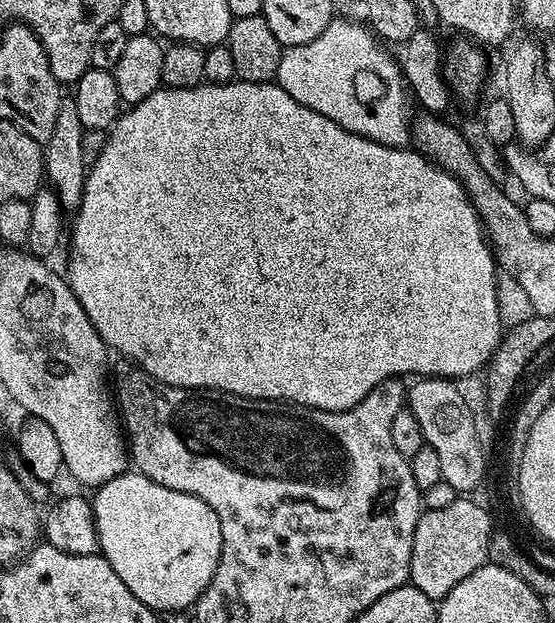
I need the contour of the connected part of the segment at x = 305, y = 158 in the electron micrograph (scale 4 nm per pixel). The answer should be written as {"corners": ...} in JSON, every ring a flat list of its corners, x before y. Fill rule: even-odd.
{"corners":[[234,80,234,81,232,81,232,82,222,82,222,83,220,83,220,84,202,84,202,85,199,85,199,86,192,86,192,87,191,87,191,88,171,88,171,87,170,87,170,86,165,86,165,87,164,87,164,88,162,88,162,89,159,89,159,90,156,90,156,91,155,91,155,92,151,92,151,96,147,96,147,100,139,100,139,101,138,101,138,102,135,102,135,103,132,103,132,105,130,105,130,106,129,106,129,107,128,107,128,109,126,109,126,110,125,110,125,111,124,111,124,113,122,113,122,114,121,114,121,115,120,115,120,117,118,117,118,119,117,119,117,121,116,121,116,122,114,122,114,123,113,123,113,125,112,125,112,127,111,127,111,129,110,129,110,130,109,130,109,131,108,131,108,134,107,134,107,137,106,137,106,139,105,139,105,147,104,147,104,148,103,148,103,152,99,152,99,156,98,156,98,157,97,157,97,159,95,159,95,161,93,161,93,163,92,163,92,164,91,164,91,165,90,165,90,166,89,166,89,167,88,167,88,170,87,170,87,173,86,173,86,176,85,176,85,187,84,187,84,188,83,188,83,196,82,196,82,197,81,197,81,203,79,203,79,204,78,204,78,206,77,206,77,208,76,208,76,211,75,211,75,213,74,213,74,214,73,214,73,215,72,215,72,218,73,218,73,235,71,235,71,236,70,236,70,238,69,238,69,235,68,235,68,238,67,238,67,244,68,244,68,240,69,240,69,274,68,274,68,273,67,273,67,281,68,281,68,284,69,284,69,287,70,287,70,288,71,288,71,292,75,292,75,296,76,296,76,297,77,297,77,299,78,299,78,300,79,300,79,304,83,304,83,312,87,312,87,316,88,316,88,317,89,317,89,319,90,319,90,320,91,320,91,324,95,324,95,332,99,332,99,336,100,336,100,337,101,337,101,339,103,339,103,340,104,340,104,342,105,342,105,345,106,345,106,347,108,347,108,349,109,349,109,350,110,350,110,351,113,351,113,352,116,352,116,350,118,350,118,352,119,352,119,353,121,353,121,354,118,354,118,355,121,355,121,356,124,356,124,357,125,357,125,358,126,358,126,359,128,359,128,361,131,361,131,362,136,362,136,363,137,363,137,365,138,365,138,366,142,366,142,367,143,367,143,369,145,369,145,370,146,370,146,371,147,371,147,373,148,373,148,374,149,374,149,375,151,375,151,377,153,377,153,378,154,378,154,380,156,380,156,381,159,381,159,382,165,382,165,383,167,383,167,384,168,384,168,385,169,385,169,386,182,386,182,387,183,387,183,388,184,388,184,389,185,389,185,390,208,390,208,389,210,389,210,388,212,388,212,389,214,389,214,390,225,390,225,391,226,391,226,392,228,392,228,393,229,393,229,394,234,394,234,395,235,395,235,396,243,396,243,397,244,397,244,398,258,398,258,399,259,399,259,400,271,400,271,401,272,401,272,402,292,402,292,403,293,403,293,405,294,405,294,406,307,406,307,407,309,407,309,409,311,409,311,410,346,410,346,409,347,409,347,408,351,408,351,407,352,407,352,406,354,406,354,405,355,405,355,404,359,404,359,400,363,400,363,396,367,396,367,395,368,395,368,394,370,394,370,392,371,392,371,391,373,391,373,390,374,390,374,388,376,388,376,386,377,386,377,385,378,385,378,384,380,384,380,382,382,382,382,381,383,381,383,380,387,380,387,379,388,379,388,378,399,378,399,379,404,379,404,378,405,378,405,377,406,377,406,375,405,375,405,374,413,374,413,375,409,375,409,376,428,376,428,377,431,377,431,378,447,378,447,379,450,379,450,380,462,380,462,379,461,379,461,378,465,378,465,377,467,377,467,376,468,376,468,374,473,374,473,373,475,373,475,372,476,372,476,370,478,370,478,372,481,372,481,371,484,371,484,370,485,370,485,369,486,369,486,367,488,367,488,365,489,365,489,361,491,361,491,360,492,360,492,359,493,359,493,353,495,353,495,352,496,352,496,351,497,351,497,345,498,345,498,344,499,344,499,343,501,343,501,339,502,339,502,337,503,337,503,325,502,325,502,326,501,326,501,302,500,302,500,300,499,300,499,299,497,299,497,274,498,274,498,275,499,275,499,267,498,267,498,265,497,265,497,260,496,260,496,257,495,257,495,255,494,255,494,253,493,253,493,248,492,248,492,245,491,245,491,243,490,243,490,241,489,241,489,239,488,239,488,237,487,237,487,235,486,235,486,233,485,233,485,228,484,228,484,226,482,226,482,224,481,224,481,218,480,218,480,216,479,216,479,215,478,215,478,214,477,214,477,209,476,209,476,208,474,208,474,206,473,206,473,201,471,201,471,199,469,199,469,193,467,193,467,191,466,191,466,190,465,190,465,184,464,184,464,183,463,183,463,182,460,182,460,180,459,180,459,179,458,179,458,178,457,178,457,177,456,177,456,176,455,176,455,175,454,175,454,174,448,174,448,172,446,172,446,170,444,170,444,169,443,169,443,167,442,167,442,166,436,166,436,164,434,164,434,163,433,163,433,161,432,161,432,160,430,160,430,159,429,159,429,158,426,158,426,157,425,157,425,155,424,155,424,154,421,154,421,153,419,153,419,151,417,151,417,149,416,149,416,148,406,148,406,147,404,147,404,146,384,146,384,145,383,145,383,144,379,144,379,143,378,143,378,142,376,142,376,141,375,141,375,140,367,140,367,139,366,139,366,138,364,138,364,137,363,137,363,136,359,136,359,135,358,135,358,134,352,134,352,133,351,133,351,132,347,132,347,131,346,131,346,130,344,130,344,129,343,129,343,128,339,128,339,124,335,124,335,123,334,123,334,122,329,122,329,121,328,121,328,120,327,120,327,116,319,116,319,112,311,112,311,108,307,108,307,107,306,107,306,106,304,106,304,105,303,105,303,104,299,104,299,100,295,100,295,99,294,99,294,98,292,98,292,97,291,97,291,96,287,96,287,92,286,92,286,91,285,91,285,90,284,90,284,88,282,88,282,86,278,86,278,85,277,85,277,83,276,83,276,81,272,81,272,82,242,82,242,81,240,81,240,80]]}

